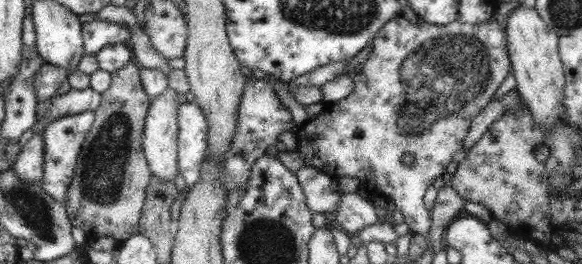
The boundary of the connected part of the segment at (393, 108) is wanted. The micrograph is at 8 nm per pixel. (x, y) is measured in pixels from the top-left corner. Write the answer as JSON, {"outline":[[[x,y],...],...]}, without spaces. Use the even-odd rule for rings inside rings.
{"outline":[[[396,17],[387,21],[387,24],[383,25],[383,28],[378,31],[373,41],[371,41],[371,53],[369,53],[367,61],[360,67],[352,79],[353,93],[337,103],[332,102],[325,106],[324,110],[314,119],[309,119],[298,127],[294,132],[296,137],[296,149],[294,150],[299,153],[300,157],[303,157],[304,166],[324,173],[324,175],[327,175],[327,178],[337,181],[340,176],[356,177],[360,182],[361,189],[367,192],[370,198],[384,196],[388,202],[394,205],[394,209],[403,216],[409,233],[418,233],[419,235],[426,236],[430,231],[431,219],[429,219],[429,211],[423,207],[423,193],[425,193],[425,189],[429,185],[435,184],[437,178],[443,178],[443,171],[445,171],[447,163],[452,161],[451,155],[462,148],[461,143],[465,140],[466,133],[469,131],[471,120],[490,104],[491,97],[497,87],[509,75],[509,50],[506,47],[506,43],[506,31],[501,29],[500,25],[493,18],[477,25],[453,21],[445,26],[430,25],[421,21],[417,21],[413,25],[403,17]],[[405,153],[408,153],[413,158],[413,163],[410,166],[405,166],[401,161]]]}

